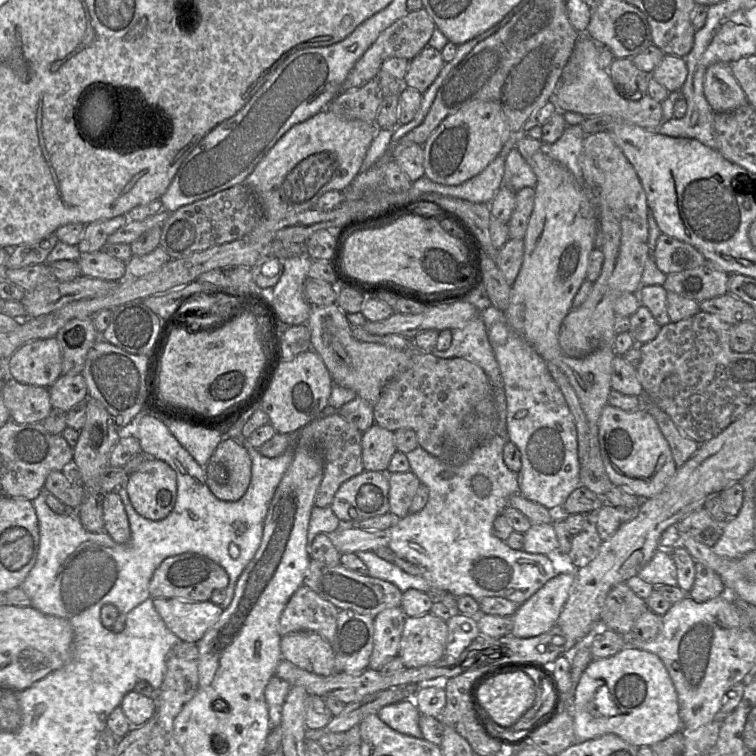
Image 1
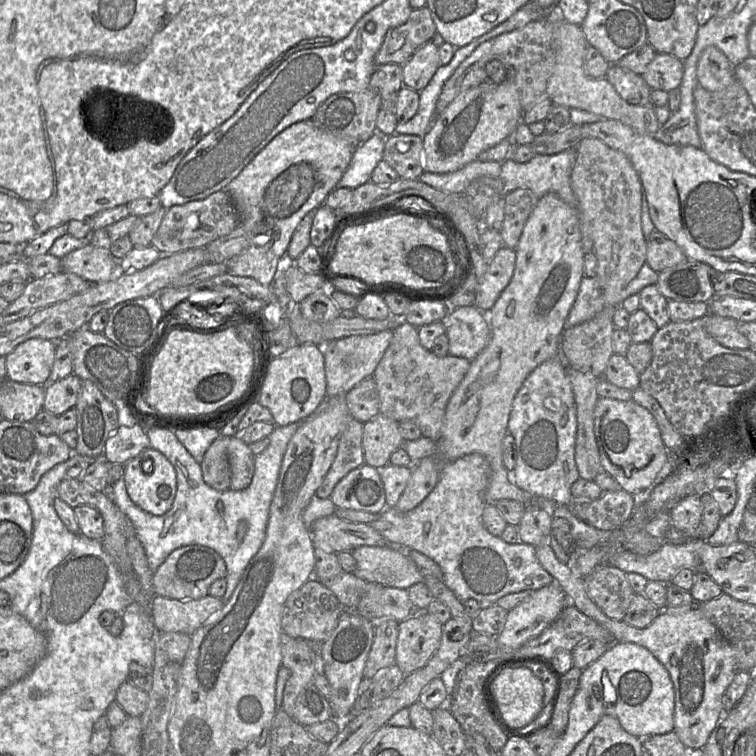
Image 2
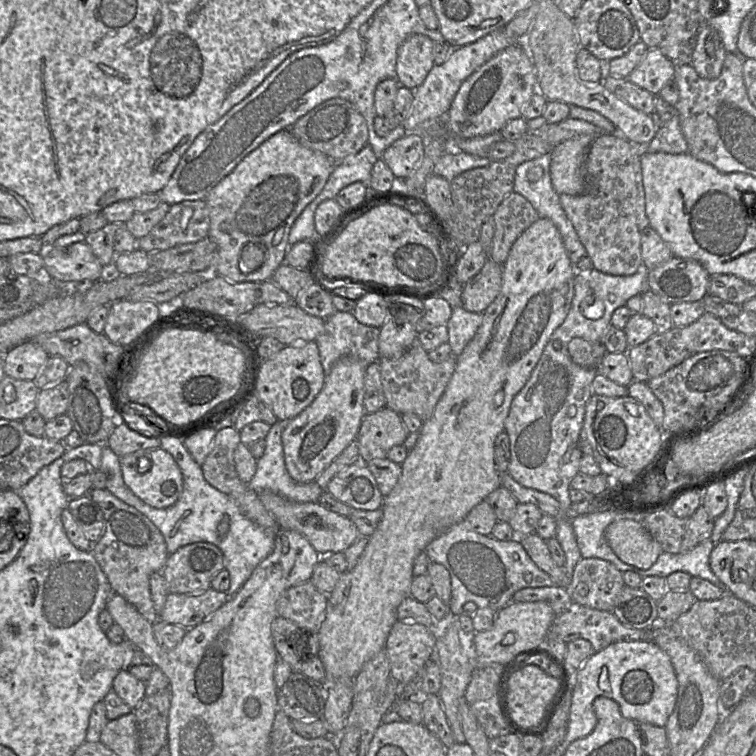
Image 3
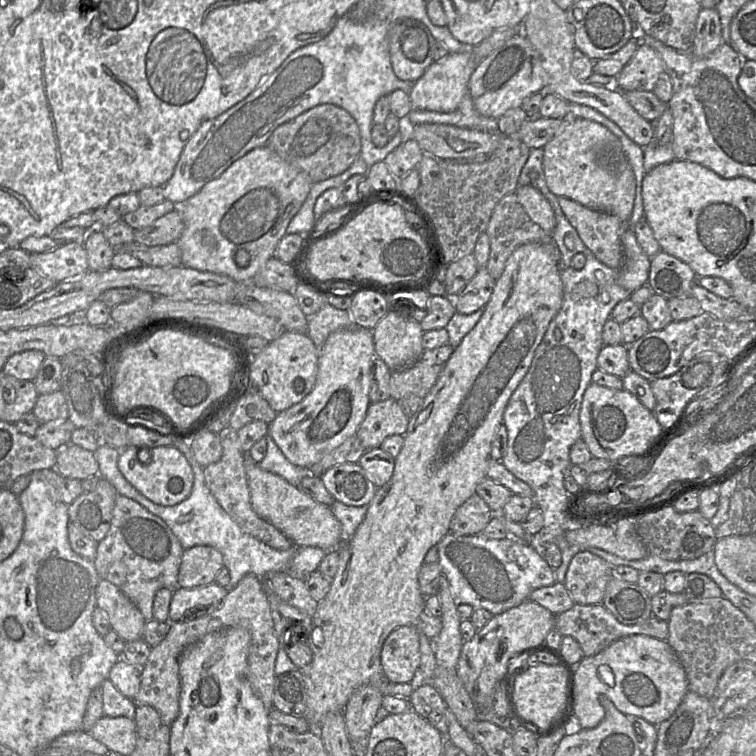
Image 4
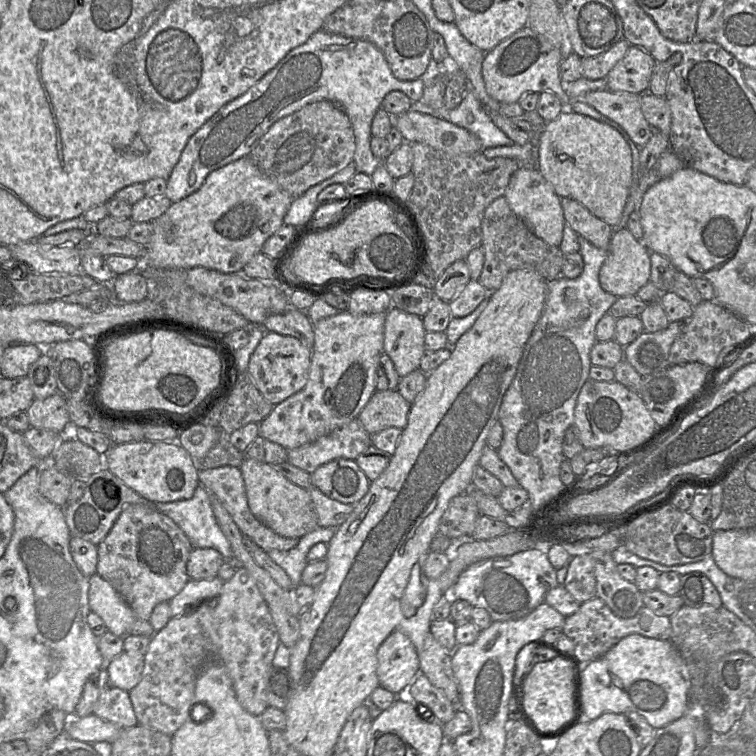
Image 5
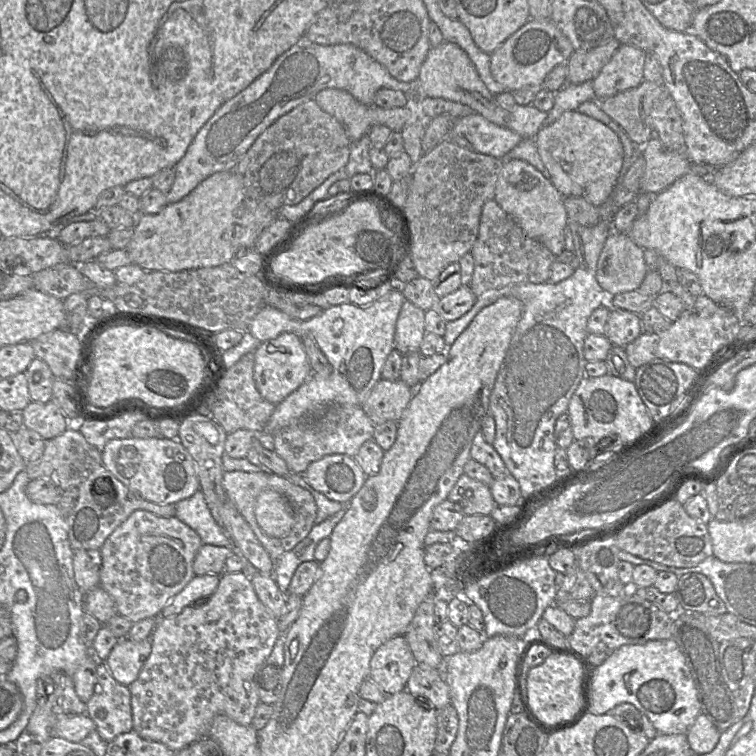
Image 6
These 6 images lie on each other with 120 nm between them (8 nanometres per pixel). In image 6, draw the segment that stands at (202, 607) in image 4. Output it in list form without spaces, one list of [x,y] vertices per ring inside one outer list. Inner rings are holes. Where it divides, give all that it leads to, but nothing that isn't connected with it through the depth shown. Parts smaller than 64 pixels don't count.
[[[195,575],[191,581],[177,593],[162,609],[163,618],[179,614],[185,607],[196,605],[208,599],[219,585],[221,575]]]

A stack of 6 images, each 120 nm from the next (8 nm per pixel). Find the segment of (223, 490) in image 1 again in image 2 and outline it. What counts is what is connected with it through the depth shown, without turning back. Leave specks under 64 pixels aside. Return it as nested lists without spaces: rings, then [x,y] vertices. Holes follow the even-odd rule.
[[[229,437],[227,458],[230,466],[230,490],[239,491],[247,488],[254,475],[255,454],[242,439]]]

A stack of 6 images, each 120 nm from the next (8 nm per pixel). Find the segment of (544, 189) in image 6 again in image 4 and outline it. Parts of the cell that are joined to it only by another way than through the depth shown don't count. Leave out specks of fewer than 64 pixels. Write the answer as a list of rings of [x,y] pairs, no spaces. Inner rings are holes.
[[[518,185],[515,195],[530,219],[551,234],[556,225],[554,211],[540,191],[530,185]]]

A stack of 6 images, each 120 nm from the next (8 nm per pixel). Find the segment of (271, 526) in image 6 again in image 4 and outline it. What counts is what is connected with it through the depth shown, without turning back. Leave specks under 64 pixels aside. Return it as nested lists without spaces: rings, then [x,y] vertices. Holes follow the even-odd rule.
[[[244,453],[244,470],[250,490],[253,511],[282,532],[296,547],[318,547],[325,551],[335,549],[342,542],[340,522],[330,506],[316,502],[282,477],[260,468]]]

